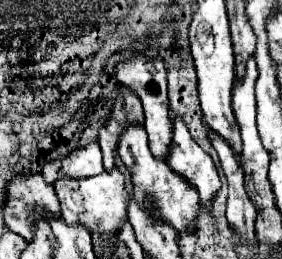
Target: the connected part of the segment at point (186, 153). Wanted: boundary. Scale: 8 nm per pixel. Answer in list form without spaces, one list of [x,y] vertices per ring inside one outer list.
[[[173,118],[173,144],[167,156],[167,164],[179,172],[193,188],[197,188],[201,204],[211,210],[215,194],[221,188],[219,174],[211,156],[191,138],[181,118]]]

